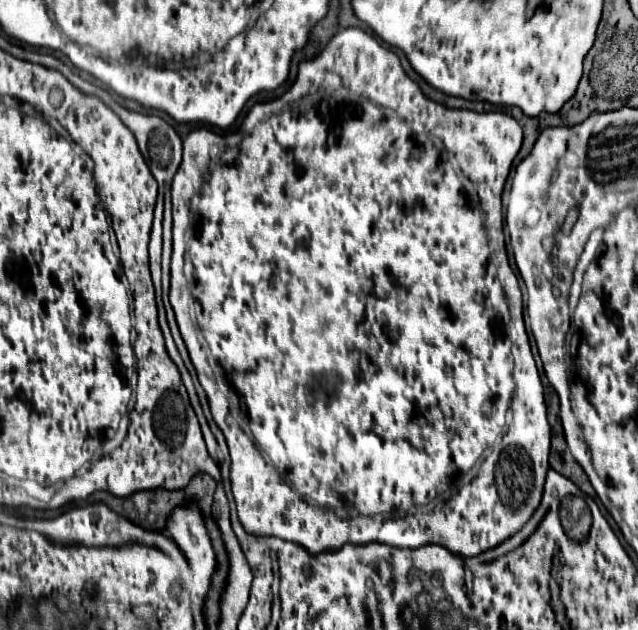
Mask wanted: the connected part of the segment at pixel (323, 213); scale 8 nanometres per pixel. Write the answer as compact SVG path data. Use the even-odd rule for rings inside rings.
M343 28L343 30L339 30L339 32L337 32L337 34L335 34L335 36L333 36L333 38L331 38L331 40L329 40L329 42L327 42L327 46L325 46L325 48L323 48L323 50L321 50L321 52L319 52L319 54L317 54L317 56L315 56L315 58L313 58L313 60L307 60L307 62L301 62L301 64L299 64L299 74L297 74L297 78L295 78L295 82L293 82L293 86L291 86L291 88L289 88L289 90L287 90L287 92L285 92L285 94L283 94L283 96L281 96L281 98L277 98L277 100L271 100L271 102L265 102L265 104L255 104L255 106L253 106L253 108L251 108L251 112L249 112L249 114L247 114L247 118L245 118L245 122L243 122L243 124L241 124L241 128L239 128L239 130L237 130L237 134L233 134L233 136L227 136L227 138L229 138L229 140L227 140L227 142L225 142L225 139L224 139L224 137L223 137L223 136L220 136L220 135L218 135L218 134L217 134L217 133L215 133L215 132L214 132L214 131L212 131L212 130L211 130L211 129L209 129L209 128L207 128L207 127L204 127L204 126L200 126L200 127L199 127L199 128L195 128L195 129L194 129L194 130L192 130L192 131L191 131L191 132L190 132L190 133L189 133L189 134L187 134L187 135L186 135L186 136L184 136L184 137L182 137L182 145L183 145L183 155L182 155L182 162L181 162L181 164L180 164L180 167L179 167L179 169L178 169L178 170L177 170L177 173L176 173L176 174L175 174L175 176L174 176L174 178L173 178L173 186L171 186L171 196L173 196L173 256L171 256L171 292L169 292L169 296L171 296L171 306L173 306L173 310L175 310L175 312L177 312L177 314L179 314L179 316L177 316L177 324L179 324L179 330L181 330L181 336L183 336L183 342L185 342L185 346L187 346L187 350L189 350L189 358L191 358L191 362L193 362L193 366L195 366L195 370L197 370L197 378L199 378L199 384L201 384L201 386L203 386L203 390L205 390L205 394L207 394L207 400L209 400L209 408L211 408L211 414L213 414L213 420L215 420L215 422L217 422L217 426L219 426L219 428L221 428L221 432L223 432L223 434L225 434L225 440L227 440L227 446L229 446L229 454L231 454L231 470L229 470L229 480L231 480L231 490L233 490L233 496L235 496L235 504L237 504L237 514L239 514L239 522L243 522L243 528L245 528L245 532L247 532L247 534L253 534L253 536L261 536L261 538L267 538L267 536L275 536L275 538L281 538L281 540L285 540L285 542L293 542L293 544L299 544L299 546L303 546L303 548L305 548L305 550L309 550L309 554L313 554L313 556L317 556L317 554L321 554L321 552L325 552L325 550L339 550L339 548L341 548L341 546L345 546L345 544L369 544L369 542L381 542L381 544L389 544L389 546L401 546L401 548L417 548L417 546L423 546L423 544L439 544L439 546L451 546L451 548L449 548L449 550L451 550L451 552L453 552L453 554L457 554L457 556L461 556L461 558L471 558L471 556L477 556L477 554L481 554L481 552L485 552L485 550L491 550L491 548L495 548L495 546L499 546L499 544L501 544L501 542L505 542L505 540L509 540L509 538L511 538L511 536L513 536L513 534L515 534L515 532L519 532L519 530L521 530L521 528L523 528L523 526L525 526L525 524L527 524L527 520L529 520L529 518L531 518L531 516L533 516L533 512L535 512L535 510L537 510L537 506L539 506L539 504L541 504L541 496L543 496L543 484L545 484L545 474L547 474L547 470L549 470L549 446L551 446L551 426L549 426L549 422L547 422L547 412L545 412L545 410L547 410L547 408L545 408L545 398L543 398L543 386L541 386L541 380L539 380L539 374L537 374L537 368L535 368L535 360L533 360L533 356L531 356L531 348L529 348L529 338L527 338L527 332L525 332L525 324L523 324L523 295L522 295L522 292L521 292L521 290L519 290L519 282L517 282L517 278L515 278L515 274L513 274L513 270L511 270L511 266L507 266L507 264L509 264L509 260L507 260L507 250L506 250L506 242L505 242L505 236L504 236L504 233L503 233L503 221L504 221L504 216L503 216L503 214L501 214L501 194L503 194L503 189L504 189L504 186L505 186L505 182L506 182L506 180L507 180L507 176L509 176L509 170L511 170L511 162L513 162L513 158L515 158L515 156L517 156L517 152L519 152L519 148L521 148L521 134L523 134L523 130L521 130L521 126L519 126L519 124L517 124L517 120L513 120L513 118L511 118L511 116L507 116L507 114L501 114L501 112L489 112L489 114L477 114L477 112L469 112L469 110L453 110L453 108L445 108L445 106L441 106L441 104L437 104L437 102L433 102L433 100L429 100L429 98L425 98L425 96L423 96L423 92L421 92L421 90L419 90L419 86L417 86L417 84L415 84L415 82L413 82L413 80L411 80L411 78L409 78L409 76L407 76L407 74L405 74L405 72L403 72L403 68L401 68L401 64L399 64L399 58L397 58L397 56L395 56L395 54L393 54L393 52L391 52L391 50L387 50L387 48L383 48L383 46L379 46L379 44L377 44L377 40L375 40L375 38L373 38L373 36L369 36L369 34L367 34L367 32L363 32L363 30L361 30L361 28ZM210 146L217 146L217 148L218 148L218 149L219 149L219 150L225 150L225 149L226 149L226 146L231 146L231 148L227 148L227 150L225 150L225 154L223 154L223 156L221 156L221 160L212 160L212 158L211 158L211 152L213 152L213 150L212 150L212 148L211 148L211 150L210 150ZM199 190L201 190L201 198L199 198L199 216L201 216L201 220L199 220L199 223L198 223L198 224L196 224L196 223L195 223L195 222L194 222L194 223L193 223L193 224L192 224L192 225L193 225L193 227L194 227L194 228L195 228L195 233L193 233L193 234L192 234L192 237L190 237L190 238L189 238L189 242L187 242L187 251L186 251L186 255L185 255L185 238L183 238L183 234L185 234L185 228L187 228L187 220L189 220L189 200L191 200L191 196L193 196L193 194L197 194L197 192L199 192ZM183 260L185 260L185 263L186 263L186 262L187 262L187 261L191 261L191 262L193 262L193 266L195 266L195 269L194 269L194 277L193 277L193 278L187 278L187 277L186 277L186 280L187 280L187 286L185 286L185 276L183 276ZM187 290L188 290L188 291L190 291L190 292L191 292L191 295L192 295L192 290L193 290L193 296L195 296L195 298L197 298L197 302L199 302L199 306L201 306L201 310L199 310L199 312L197 312L197 320L196 320L196 313L195 313L195 307L194 307L194 306L195 306L195 304L193 304L193 303L194 303L194 301L193 301L193 300L194 300L194 298L193 298L193 297L192 297L192 302L191 302L191 304L190 304L190 307L189 307L189 310L187 310L187 298L189 298L189 296L187 296ZM329 370L337 370L337 374L333 374L333 378L337 378L337 382L333 382L333 380L331 380L331 378L329 378L329 376L327 376L327 374L329 374ZM509 386L511 386L511 394L509 394L509 396L507 396L507 398L505 398L505 400L507 400L507 408L505 408L505 410L513 410L513 422L511 422L511 426L509 426L509 432L505 432L505 430L503 430L503 426L497 426L497 424L495 424L495 416L497 416L497 412L501 412L501 408L497 408L497 400L503 400L503 398L499 398L499 396L501 396L501 394L503 394L503 392L509 392ZM232 388L233 388L233 390L235 390L235 392L237 392L237 396L239 396L239 400L241 400L241 404L243 404L243 408L245 408L245 412L247 412L247 420L249 420L249 424L239 424L239 421L238 421L238 416L237 416L237 415L238 415L238 411L239 411L239 406L237 406L237 407L231 407L231 406L230 406L230 402L229 402L229 410L230 410L230 414L229 414L229 410L227 410L227 398L228 398L228 401L229 401L229 394L230 394L230 392L231 392L231 391L232 391ZM241 429L242 429L242 430L243 430L243 431L244 431L244 432L245 432L245 433L246 433L246 434L247 434L247 435L249 435L249 436L250 436L250 437L251 437L251 438L252 438L252 436L251 436L251 434L253 434L253 440L255 440L255 444L257 444L257 446L259 446L259 450L263 450L263 452L265 452L265 454L267 454L267 458L269 458L269 460L271 460L271 464L273 464L273 466L275 466L275 468L273 468L273 466L271 466L271 464L267 464L267 460L265 460L265 458L263 458L263 454L261 454L261 452L259 452L259 450L257 450L257 446L255 446L255 444L253 444L253 442L251 442L251 440L249 440L249 438L247 438L247 436L245 436L245 434L243 434L243 436L241 436ZM497 440L499 440L499 444L501 444L501 446L497 446L497 456L495 456L495 454L491 454L491 456L489 456L489 458L487 458L487 460L485 460L485 462L483 462L483 466L481 466L481 474L477 474L477 478L475 478L475 480L473 480L473 482L471 482L471 484L467 484L467 486L463 486L463 488L459 488L459 490L457 490L457 494L453 494L453 496L451 496L451 498L449 498L449 500L443 500L443 502L439 502L439 504L437 504L437 506L435 506L435 510L433 510L433 512L427 512L427 514L423 514L423 512L417 512L417 514L407 514L407 512L409 512L409 510L411 510L411 506L425 506L425 504L429 504L429 502L431 502L431 500L435 500L435 498L437 498L437 496L441 496L441 494L443 494L443 492L447 492L447 490L449 490L449 488L451 488L451 484L453 484L453 476L455 476L455 474L457 474L457 476L459 476L459 474L467 474L467 472L469 472L469 470L471 470L471 468L473 468L473 466L475 466L475 462L477 462L477 458L479 458L479 456L481 456L481 454L483 454L483 452L485 452L485 450L487 450L487 448L493 448L493 446L495 446L495 442L497 442ZM335 510L337 510L337 512L341 512L341 510L355 510L355 512L357 512L357 518L351 518L351 520L343 520L343 518L339 518L339 516L337 516L337 514L335 514ZM373 514L381 514L381 516L383 516L383 518L377 518L377 520L375 520L375 518L371 518L371 516L373 516Z

